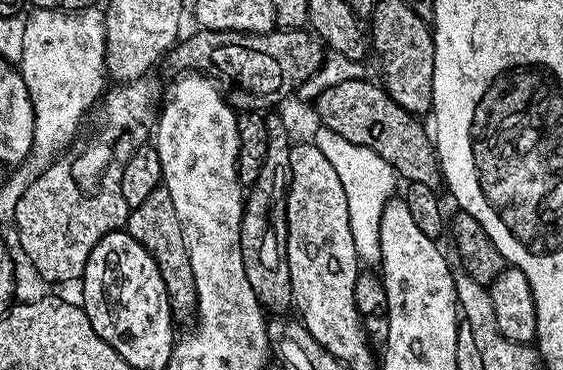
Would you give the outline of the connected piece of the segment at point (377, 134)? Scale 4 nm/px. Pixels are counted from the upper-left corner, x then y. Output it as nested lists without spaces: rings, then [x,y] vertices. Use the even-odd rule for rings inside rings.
[[[369,79],[338,83],[321,94],[314,102],[323,128],[342,135],[355,145],[370,147],[386,163],[390,163],[401,178],[408,183],[426,183],[426,187],[439,190],[442,185],[440,163],[430,140],[430,133],[419,125],[417,118],[408,113],[394,99],[388,97],[383,84],[376,85]]]

